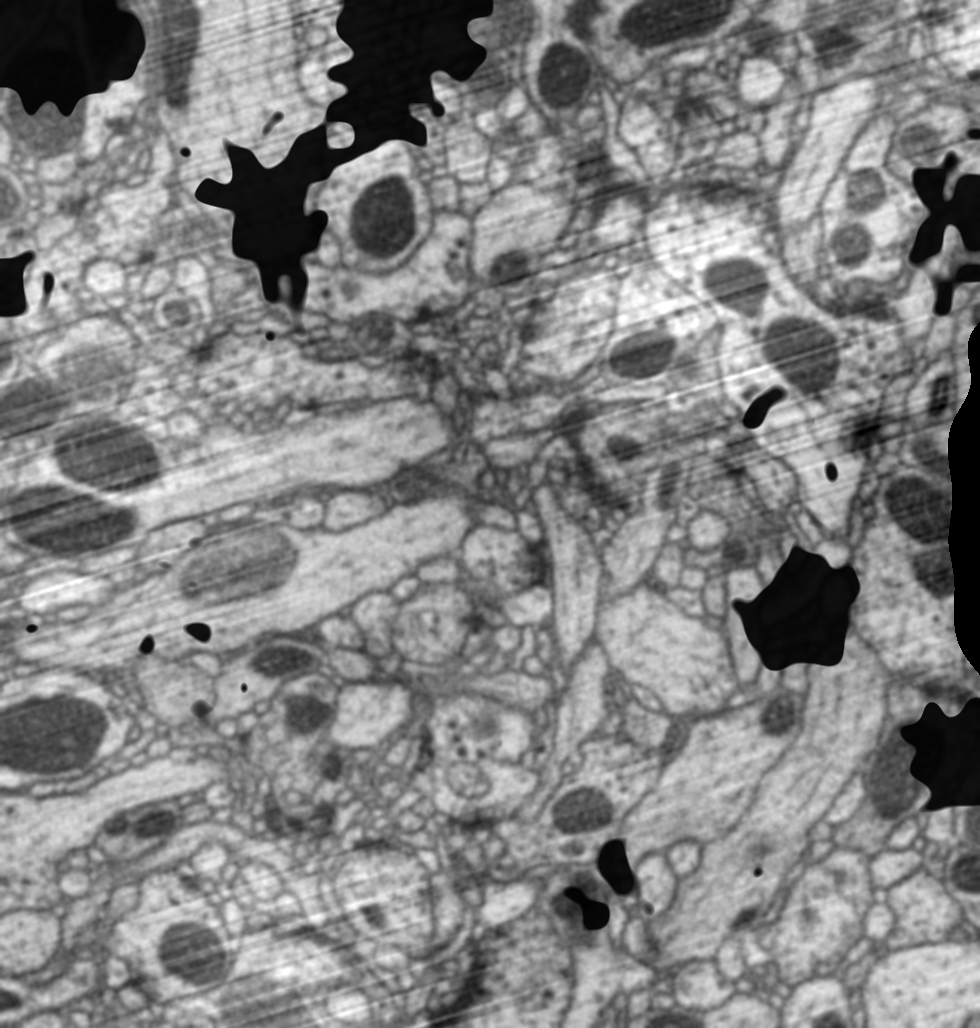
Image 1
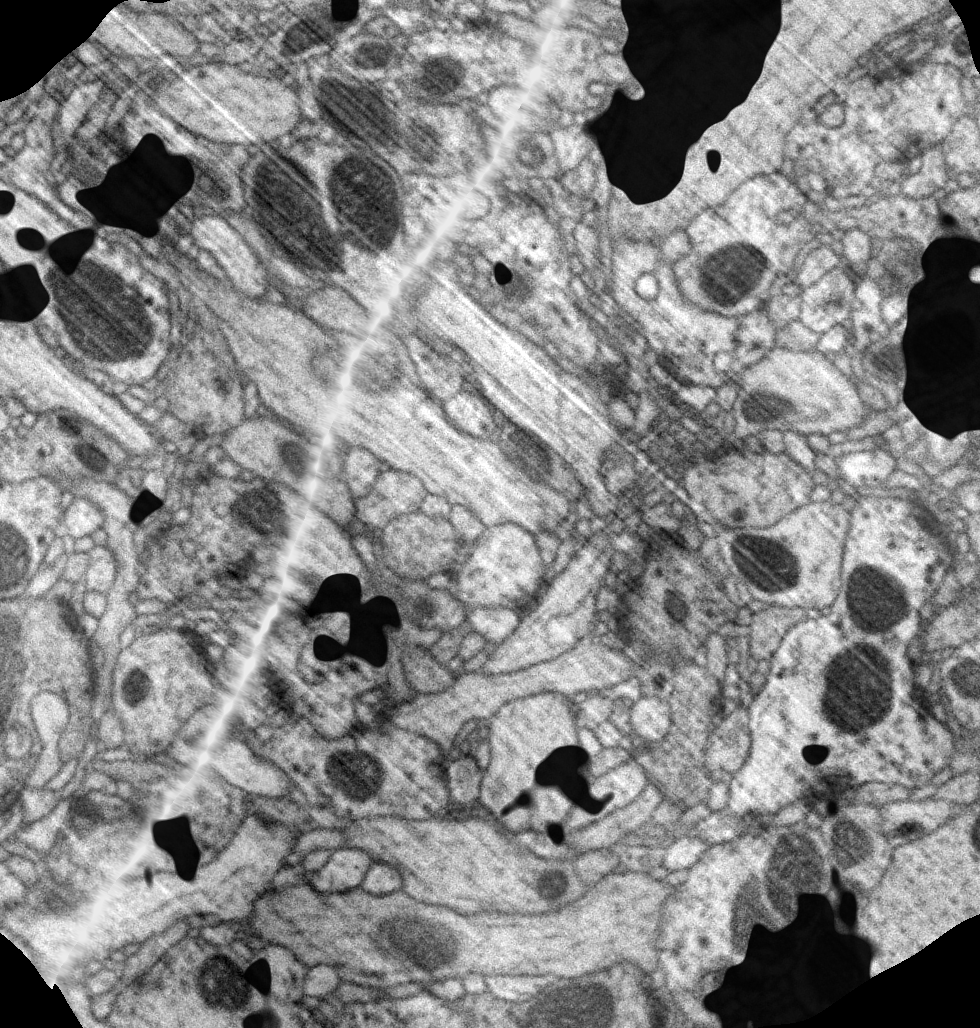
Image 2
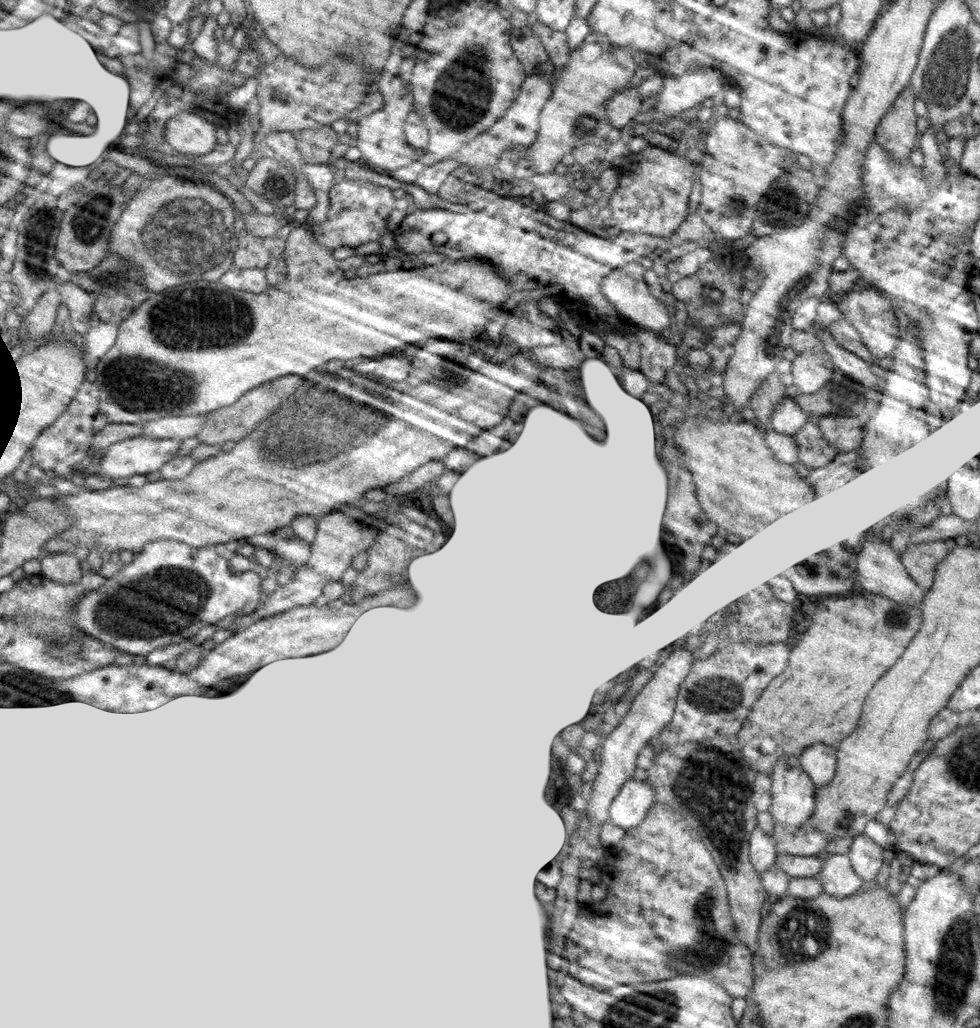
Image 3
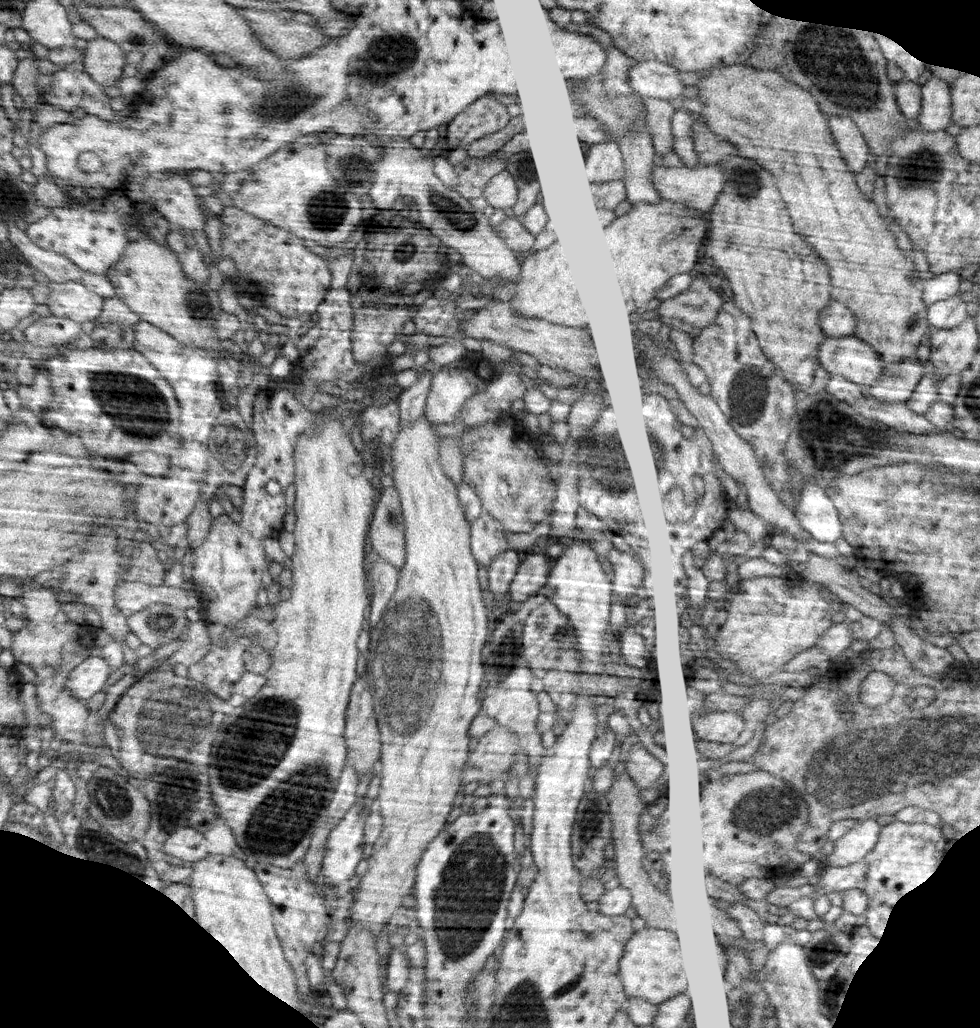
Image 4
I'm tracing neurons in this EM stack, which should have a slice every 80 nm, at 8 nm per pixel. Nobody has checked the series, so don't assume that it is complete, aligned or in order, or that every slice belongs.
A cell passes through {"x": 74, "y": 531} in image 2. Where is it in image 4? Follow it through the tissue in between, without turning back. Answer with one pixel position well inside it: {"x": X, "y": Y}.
{"x": 644, "y": 769}

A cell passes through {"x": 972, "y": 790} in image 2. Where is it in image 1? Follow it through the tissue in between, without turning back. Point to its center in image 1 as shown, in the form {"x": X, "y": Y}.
{"x": 941, "y": 331}

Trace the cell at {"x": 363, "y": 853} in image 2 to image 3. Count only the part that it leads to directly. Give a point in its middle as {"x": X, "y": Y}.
{"x": 792, "y": 793}

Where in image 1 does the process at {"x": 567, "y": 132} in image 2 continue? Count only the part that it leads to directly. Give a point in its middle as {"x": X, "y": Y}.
{"x": 190, "y": 276}

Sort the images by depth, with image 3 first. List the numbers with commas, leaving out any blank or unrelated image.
3, 4, 1, 2

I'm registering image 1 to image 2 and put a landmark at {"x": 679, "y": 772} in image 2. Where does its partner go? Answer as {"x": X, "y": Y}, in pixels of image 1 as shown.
{"x": 766, "y": 541}

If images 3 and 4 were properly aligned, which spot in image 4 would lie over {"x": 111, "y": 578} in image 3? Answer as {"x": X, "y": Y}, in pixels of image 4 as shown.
{"x": 431, "y": 924}

